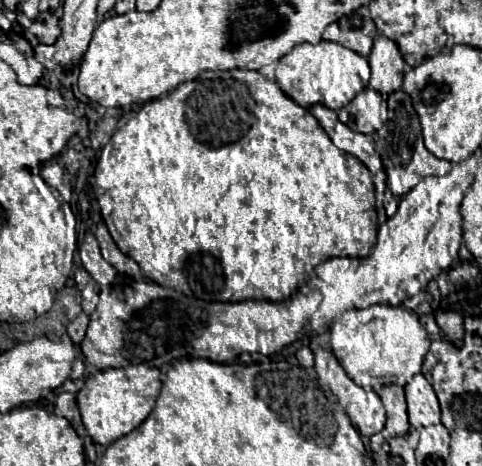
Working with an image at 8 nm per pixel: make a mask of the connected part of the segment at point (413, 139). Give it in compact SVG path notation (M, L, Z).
M396 90L388 96L388 120L384 126L374 134L376 140L376 154L380 154L382 166L388 176L388 190L394 196L404 196L408 194L422 178L428 176L444 176L452 170L452 164L448 160L440 160L434 154L430 154L424 144L422 144L422 134L420 134L420 124L418 124L418 114L412 108L412 102L404 90Z

